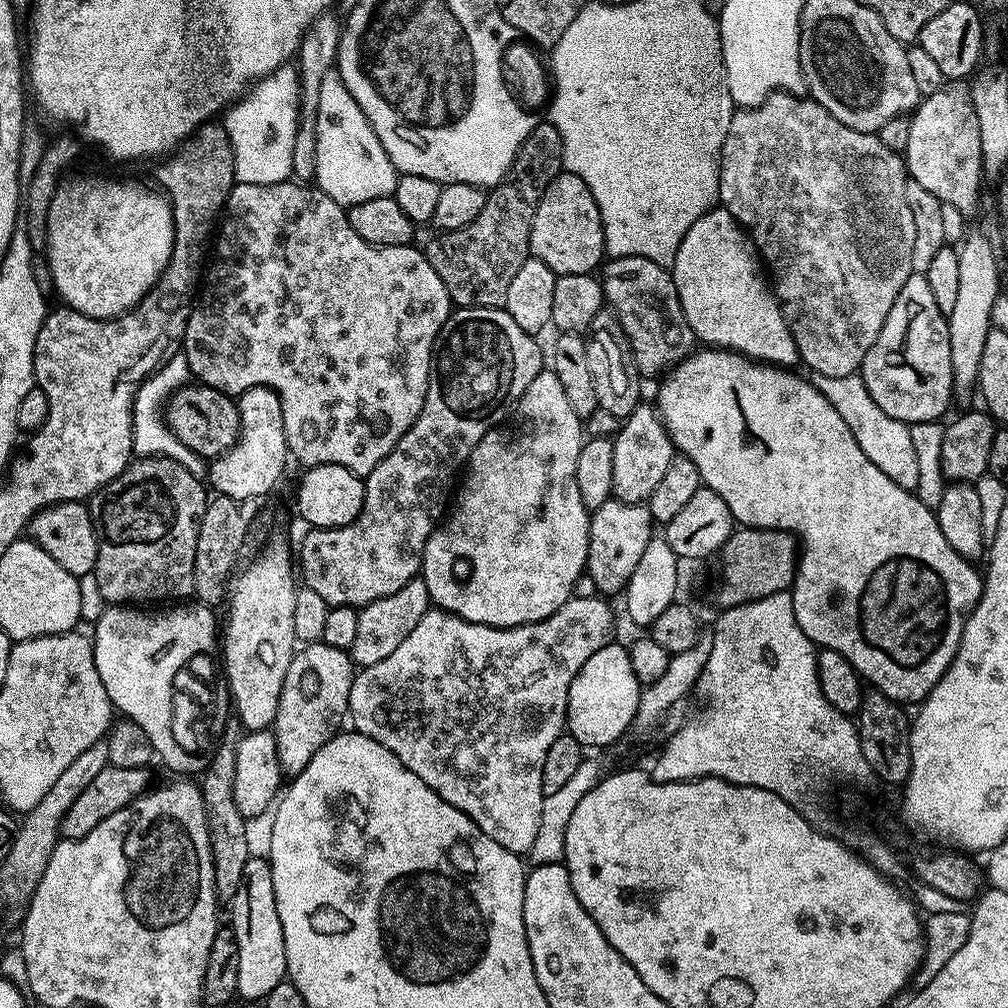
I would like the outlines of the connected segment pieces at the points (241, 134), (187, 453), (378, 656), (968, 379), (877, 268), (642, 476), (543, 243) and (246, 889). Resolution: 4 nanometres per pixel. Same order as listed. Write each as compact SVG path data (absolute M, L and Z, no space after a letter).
M292 66L279 68L266 78L257 80L247 95L223 113L222 123L234 154L235 183L270 186L285 183L293 175L294 140L299 116L299 74Z
M177 354L169 356L143 384L137 387L132 401L132 451L137 457L165 456L168 460L180 464L190 474L200 478L206 472L205 461L198 454L194 454L194 450L190 450L186 446L182 446L182 442L178 442L178 438L168 429L162 415L162 409L168 397L177 392L179 388L183 388L185 384L189 383L189 380L190 373L186 358L183 354Z
M423 578L406 582L402 590L364 605L359 609L358 630L354 637L354 646L350 649L353 665L369 668L374 666L374 662L382 662L382 658L387 658L405 640L406 634L410 634L410 630L414 630L414 626L422 622L422 614L426 614L429 607L428 591Z
M980 232L966 237L964 245L958 248L957 297L954 300L954 306L946 316L951 374L957 391L966 390L976 384L982 351L986 344L986 334L991 328L993 304L1000 298L997 249L994 244L993 248L991 242Z
M772 92L765 100L759 101L755 106L744 106L741 110L733 111L730 118L730 130L726 134L726 142L722 146L722 154L720 155L720 199L719 203L737 220L741 228L748 233L748 239L752 241L756 251L762 261L763 267L766 269L767 275L770 277L771 287L774 289L776 301L780 304L782 318L786 322L786 326L790 330L790 334L796 343L796 355L808 368L813 368L816 376L829 376L830 378L842 378L843 376L851 376L857 373L860 368L861 361L864 360L866 354L870 350L870 346L874 344L880 330L882 322L886 320L886 314L890 312L890 306L894 306L894 298L898 298L898 290L902 290L902 286L906 282L906 278L913 275L912 270L912 251L914 250L914 214L910 214L910 206L906 206L906 182L909 175L905 169L905 157L894 150L886 150L886 146L882 146L879 135L875 132L859 132L850 126L846 126L842 122L838 122L838 118L834 118L834 114L830 114L830 110L826 110L819 102L811 98L805 98L800 94L791 92Z
M637 403L634 411L623 417L619 431L612 440L614 468L612 496L627 504L644 504L654 494L654 486L666 474L674 449L651 403Z
M561 171L541 191L540 201L534 210L528 243L531 255L546 262L546 266L550 266L550 270L557 276L592 274L605 259L605 239L606 229L602 226L600 211L586 182L582 182L578 174Z
M250 858L242 870L242 882L233 894L230 927L238 942L238 990L242 1001L263 1002L287 977L286 942L282 938L282 922L278 922L278 906L274 898L274 882L267 859Z

